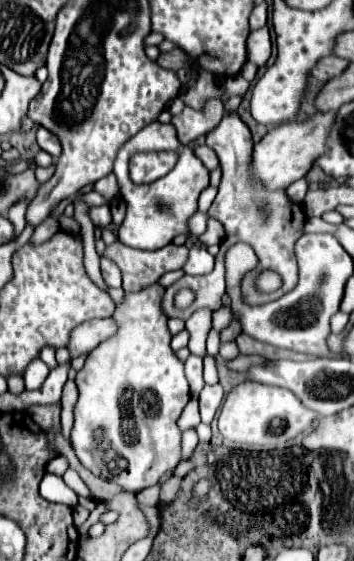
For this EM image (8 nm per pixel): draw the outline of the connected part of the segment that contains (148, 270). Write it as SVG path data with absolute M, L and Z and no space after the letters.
M115 241L105 247L101 257L111 257L113 263L133 263L135 279L143 279L143 289L153 285L163 273L181 269L183 263L187 261L187 247L181 245L167 245L157 251L141 251L141 249L131 249L123 245L121 241Z

